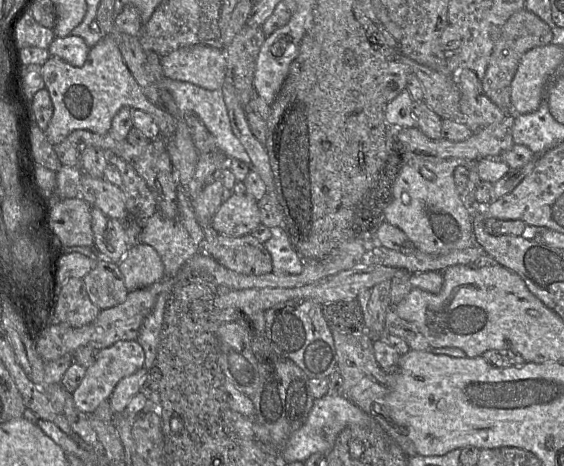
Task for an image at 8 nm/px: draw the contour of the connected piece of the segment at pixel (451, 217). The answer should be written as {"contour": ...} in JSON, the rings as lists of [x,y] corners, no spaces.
{"contour":[[[500,158],[408,161],[395,182],[393,199],[384,211],[385,222],[401,229],[415,248],[423,253],[442,254],[476,245],[472,212],[465,206],[454,182],[454,170],[460,165],[466,166],[468,170],[475,168],[480,179],[490,183],[497,182],[511,169]]]}

